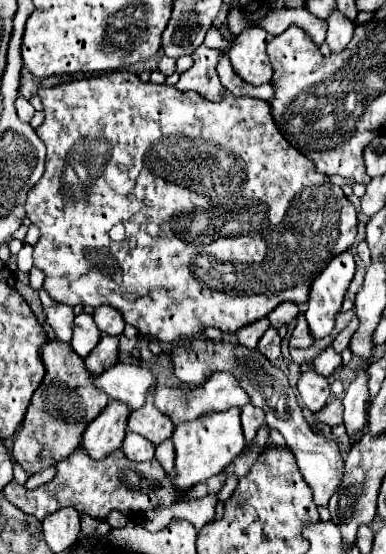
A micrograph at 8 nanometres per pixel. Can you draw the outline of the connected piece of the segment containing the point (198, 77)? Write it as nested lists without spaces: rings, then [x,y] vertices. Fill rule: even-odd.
[[[199,46],[199,48],[195,48],[195,52],[191,56],[193,56],[195,64],[187,72],[181,74],[175,88],[181,90],[181,92],[193,90],[199,96],[203,96],[205,100],[219,102],[227,94],[227,90],[223,88],[223,84],[219,82],[217,72],[215,72],[219,50]]]

